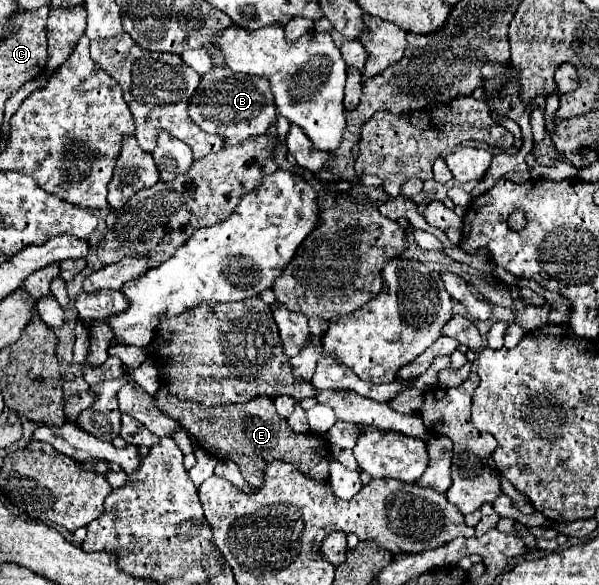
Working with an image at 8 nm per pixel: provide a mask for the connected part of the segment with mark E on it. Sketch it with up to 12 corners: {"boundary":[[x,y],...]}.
{"boundary":[[260,395],[204,407],[172,397],[158,407],[216,459],[262,485],[282,459],[312,479],[328,477],[322,435],[294,433]]}

